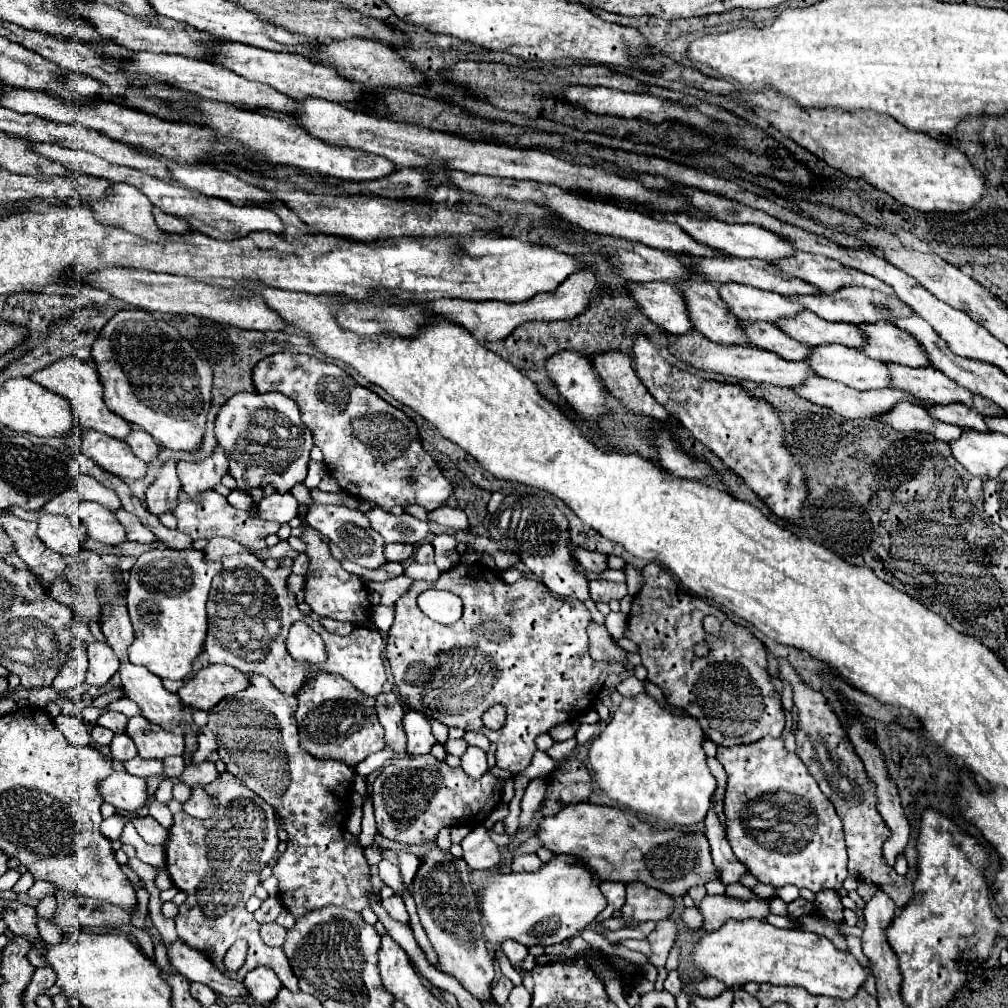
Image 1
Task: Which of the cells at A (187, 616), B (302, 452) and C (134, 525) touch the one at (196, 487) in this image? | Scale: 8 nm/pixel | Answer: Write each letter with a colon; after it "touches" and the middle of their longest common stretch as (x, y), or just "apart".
A: apart
B: touches (224, 455)
C: apart

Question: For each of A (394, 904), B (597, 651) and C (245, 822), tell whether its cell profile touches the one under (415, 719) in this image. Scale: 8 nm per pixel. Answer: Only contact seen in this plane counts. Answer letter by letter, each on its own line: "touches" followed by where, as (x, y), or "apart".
A: apart
B: apart
C: apart

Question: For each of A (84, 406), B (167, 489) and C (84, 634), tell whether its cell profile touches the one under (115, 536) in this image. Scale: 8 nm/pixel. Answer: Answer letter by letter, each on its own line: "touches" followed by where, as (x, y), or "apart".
A: apart
B: apart
C: apart

